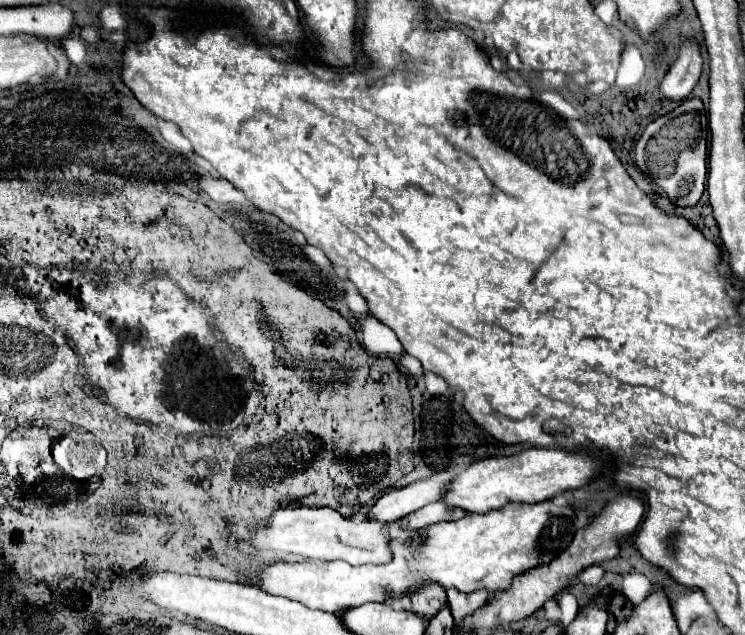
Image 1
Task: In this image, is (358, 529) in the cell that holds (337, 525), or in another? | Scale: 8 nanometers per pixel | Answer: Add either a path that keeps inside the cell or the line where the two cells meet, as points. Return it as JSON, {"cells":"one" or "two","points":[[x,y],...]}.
{"cells":"one","points":[[348,527]]}

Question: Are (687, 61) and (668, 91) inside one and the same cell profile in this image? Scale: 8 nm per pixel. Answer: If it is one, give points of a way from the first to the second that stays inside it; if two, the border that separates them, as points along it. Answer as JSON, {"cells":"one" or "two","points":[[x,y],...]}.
{"cells":"one","points":[[680,68]]}

